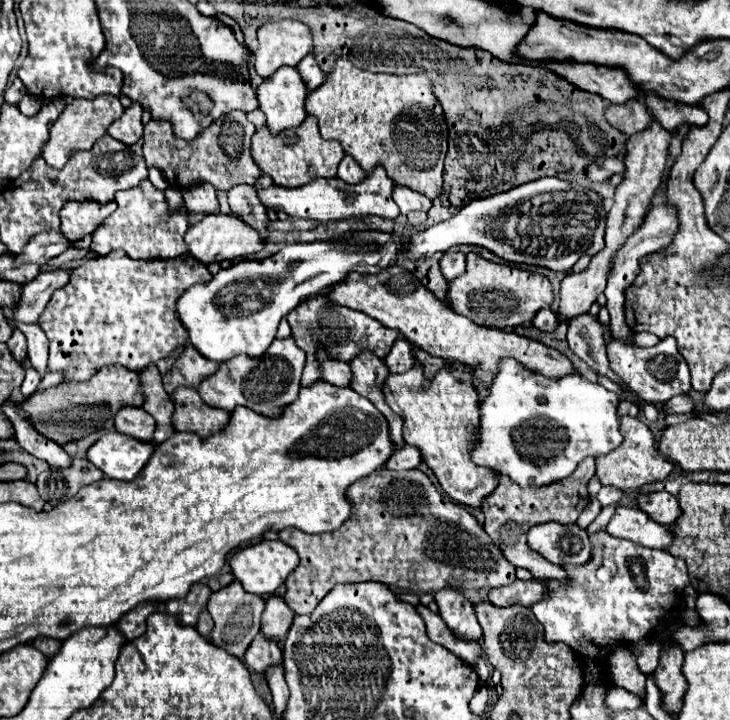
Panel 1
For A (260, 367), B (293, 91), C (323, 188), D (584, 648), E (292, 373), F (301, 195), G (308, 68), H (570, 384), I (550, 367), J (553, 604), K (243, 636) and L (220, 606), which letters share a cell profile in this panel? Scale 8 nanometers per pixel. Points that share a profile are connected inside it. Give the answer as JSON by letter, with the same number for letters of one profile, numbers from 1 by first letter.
{"A":1,"B":2,"C":3,"D":4,"E":1,"F":3,"G":5,"H":6,"I":7,"J":4,"K":8,"L":8}

